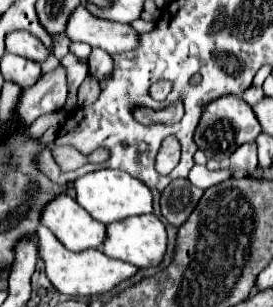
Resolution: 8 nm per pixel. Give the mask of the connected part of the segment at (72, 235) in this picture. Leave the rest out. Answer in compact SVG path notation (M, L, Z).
M67 193L57 195L43 207L41 225L49 227L53 235L71 251L101 247L101 239L105 239L105 225L97 223Z

